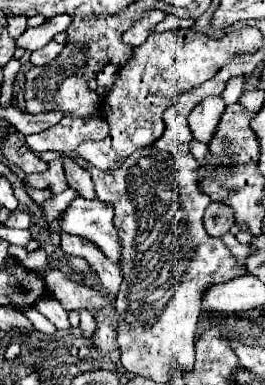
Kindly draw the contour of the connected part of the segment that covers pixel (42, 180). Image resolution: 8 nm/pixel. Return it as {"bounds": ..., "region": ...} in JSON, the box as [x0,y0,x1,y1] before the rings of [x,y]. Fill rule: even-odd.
{"bounds":[25,161,69,193],"region":[[[49,161],[47,171],[43,171],[43,173],[25,175],[25,183],[33,189],[49,189],[51,193],[61,193],[69,187],[67,179],[65,179],[63,165],[57,161]]]}

